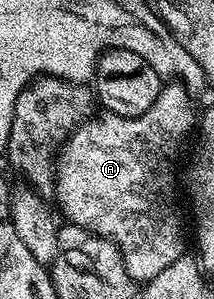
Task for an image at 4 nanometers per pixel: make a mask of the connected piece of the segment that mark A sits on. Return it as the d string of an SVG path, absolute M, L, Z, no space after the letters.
M181 83L163 84L160 95L156 95L156 103L148 111L144 111L139 117L121 117L107 111L99 112L82 122L69 137L66 138L61 146L62 154L57 154L56 160L52 165L52 194L58 200L58 205L62 208L62 213L66 216L65 220L71 225L78 225L81 229L87 229L90 233L95 233L97 237L109 237L110 242L120 251L124 259L124 267L128 275L135 283L145 283L155 279L166 267L171 266L184 254L182 247L182 217L178 214L178 197L174 194L174 160L178 157L178 148L186 141L186 136L193 134L196 129L196 113L194 117L194 105L190 102L192 97L191 90Z

